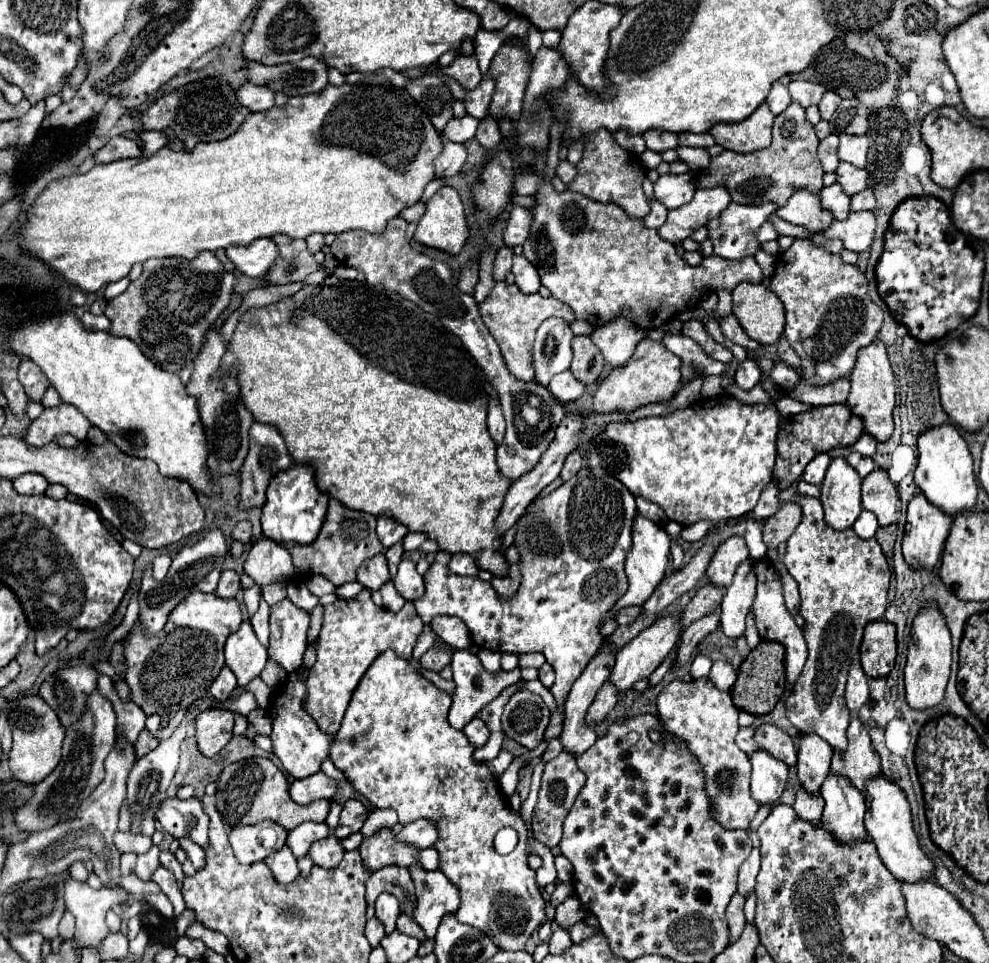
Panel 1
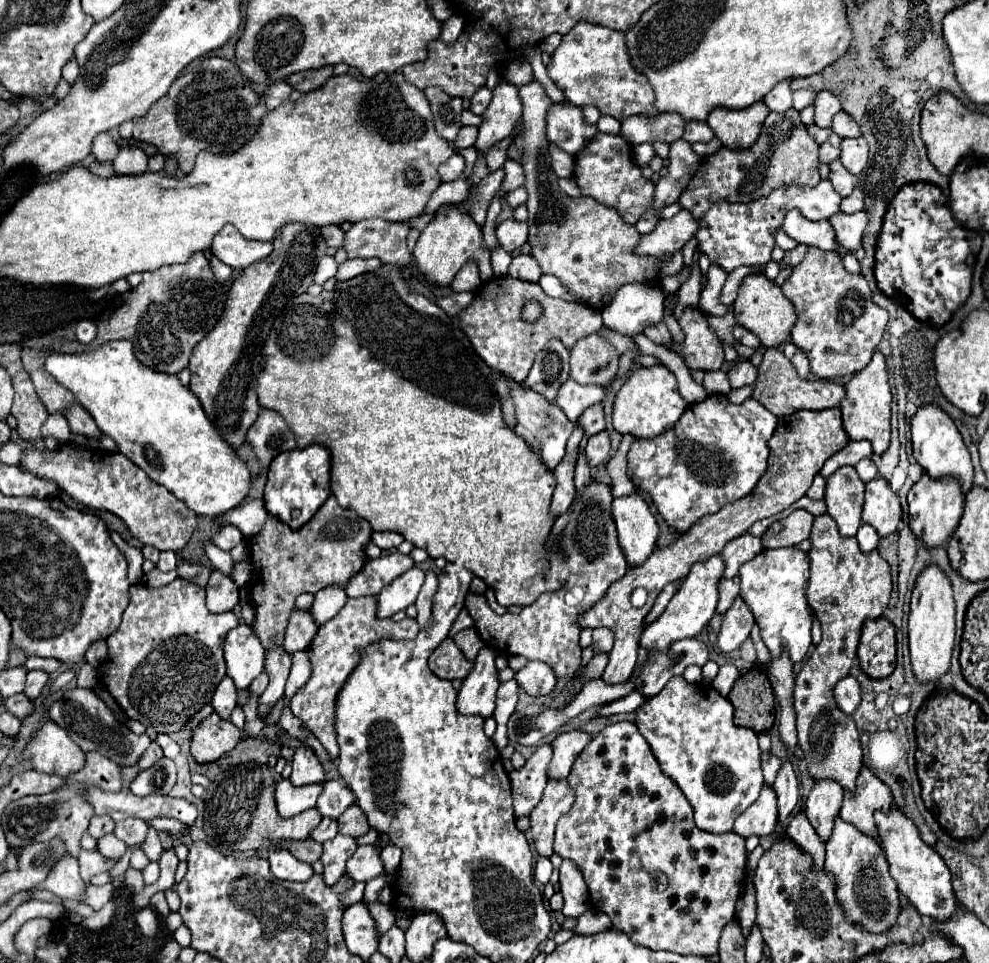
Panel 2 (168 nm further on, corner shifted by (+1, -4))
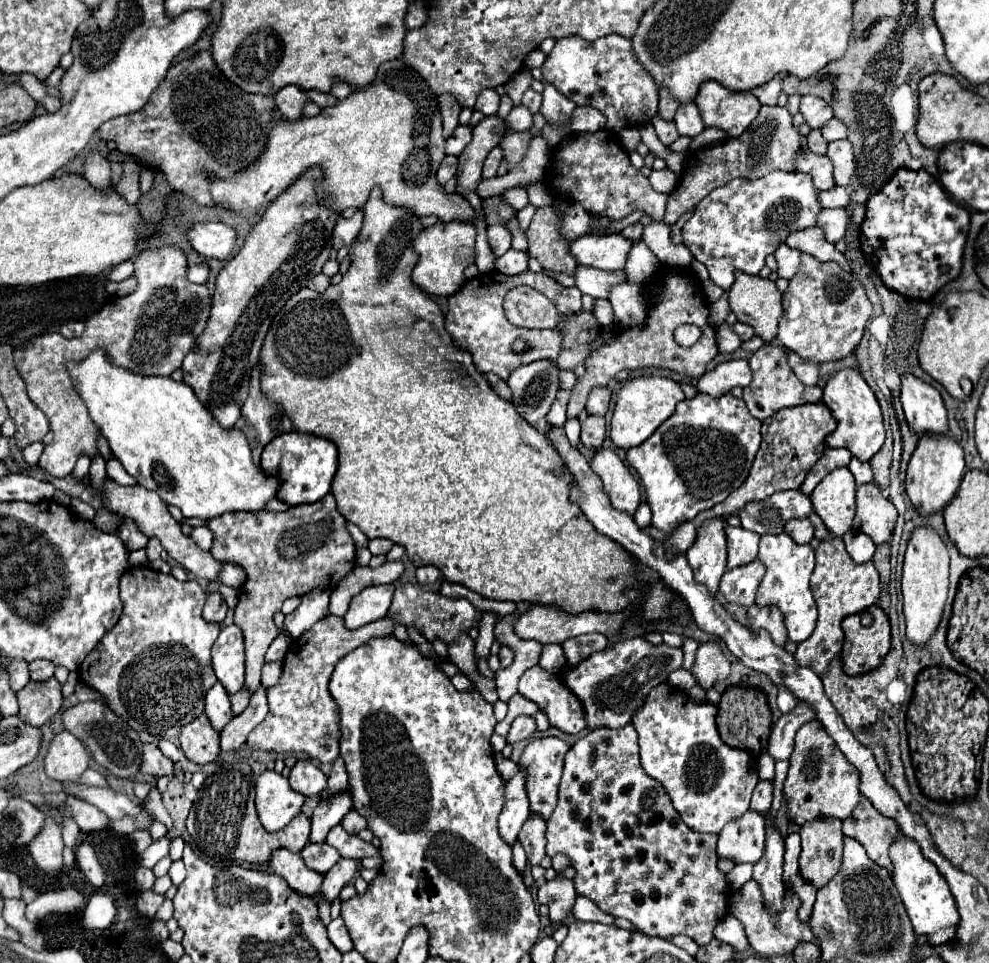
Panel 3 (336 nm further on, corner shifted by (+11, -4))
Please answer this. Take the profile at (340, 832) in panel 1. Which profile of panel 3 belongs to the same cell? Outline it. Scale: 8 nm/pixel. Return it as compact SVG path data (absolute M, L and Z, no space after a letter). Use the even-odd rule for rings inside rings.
M352 809L352 811L342 819L342 827L344 827L348 833L356 835L356 833L360 833L362 829L366 829L366 819L364 819L362 815L358 815L356 809Z

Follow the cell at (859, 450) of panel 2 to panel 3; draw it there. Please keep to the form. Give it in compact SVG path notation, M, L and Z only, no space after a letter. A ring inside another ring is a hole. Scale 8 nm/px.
M826 449L824 457L820 457L820 461L816 461L816 465L810 469L808 477L804 479L804 485L800 485L800 491L804 495L810 495L812 489L834 469L838 467L846 467L850 463L852 455L848 449Z

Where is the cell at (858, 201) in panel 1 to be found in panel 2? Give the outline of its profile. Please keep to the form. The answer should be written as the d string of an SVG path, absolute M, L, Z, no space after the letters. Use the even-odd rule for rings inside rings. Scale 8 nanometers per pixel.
M854 189L854 193L846 199L842 199L840 203L840 209L844 213L856 213L856 211L862 211L864 209L864 195L860 189Z

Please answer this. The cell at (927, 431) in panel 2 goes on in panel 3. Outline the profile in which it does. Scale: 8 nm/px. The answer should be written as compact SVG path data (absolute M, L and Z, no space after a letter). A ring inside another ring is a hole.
M904 375L900 385L900 401L906 421L916 435L948 433L946 407L938 389L914 375Z

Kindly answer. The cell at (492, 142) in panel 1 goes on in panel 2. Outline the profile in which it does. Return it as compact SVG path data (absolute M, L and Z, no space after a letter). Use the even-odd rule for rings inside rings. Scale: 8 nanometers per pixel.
M504 139L504 141L496 143L494 147L490 147L490 151L486 153L486 163L488 163L490 171L496 171L496 169L500 169L504 165L508 143L510 143L510 139Z

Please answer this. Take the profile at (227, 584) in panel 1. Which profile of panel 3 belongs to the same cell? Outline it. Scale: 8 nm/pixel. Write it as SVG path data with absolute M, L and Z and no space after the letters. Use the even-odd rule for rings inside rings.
M220 593L208 595L206 605L204 605L204 621L208 621L208 623L222 623L226 613L228 613L228 607L226 607L226 601L222 599L222 595Z

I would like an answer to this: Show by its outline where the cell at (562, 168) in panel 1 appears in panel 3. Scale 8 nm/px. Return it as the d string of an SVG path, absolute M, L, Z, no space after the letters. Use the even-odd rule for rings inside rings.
M514 105L506 117L506 125L512 131L528 131L532 127L532 113L524 105Z

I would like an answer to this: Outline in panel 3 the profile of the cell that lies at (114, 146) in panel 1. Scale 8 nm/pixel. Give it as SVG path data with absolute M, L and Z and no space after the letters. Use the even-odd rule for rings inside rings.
M128 159L122 165L124 165L124 177L116 185L116 193L120 193L120 197L124 197L130 205L138 205L140 201L140 187L138 187L140 165L134 159Z

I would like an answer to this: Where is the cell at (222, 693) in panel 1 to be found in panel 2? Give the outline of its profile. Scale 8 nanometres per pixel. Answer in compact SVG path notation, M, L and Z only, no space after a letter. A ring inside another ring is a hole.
M224 677L212 697L212 707L222 719L230 717L232 709L236 707L236 697L238 697L238 689L234 687L234 681L230 677Z

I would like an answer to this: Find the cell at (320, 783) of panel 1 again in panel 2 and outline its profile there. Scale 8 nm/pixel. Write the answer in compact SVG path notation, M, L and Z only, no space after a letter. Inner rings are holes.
M288 779L276 783L276 807L282 817L294 817L306 809L316 807L316 799L322 793L322 785L292 787Z

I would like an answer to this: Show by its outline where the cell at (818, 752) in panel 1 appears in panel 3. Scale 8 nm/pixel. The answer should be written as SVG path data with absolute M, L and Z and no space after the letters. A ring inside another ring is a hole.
M812 821L802 827L800 837L800 875L816 889L822 889L840 869L840 857L844 847L842 823Z

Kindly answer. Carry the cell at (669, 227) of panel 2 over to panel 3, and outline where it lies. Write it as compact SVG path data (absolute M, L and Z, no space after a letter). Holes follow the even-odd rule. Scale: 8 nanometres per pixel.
M620 233L614 235L586 235L570 243L570 255L578 265L596 267L604 271L624 269L626 255L632 241L624 239Z

